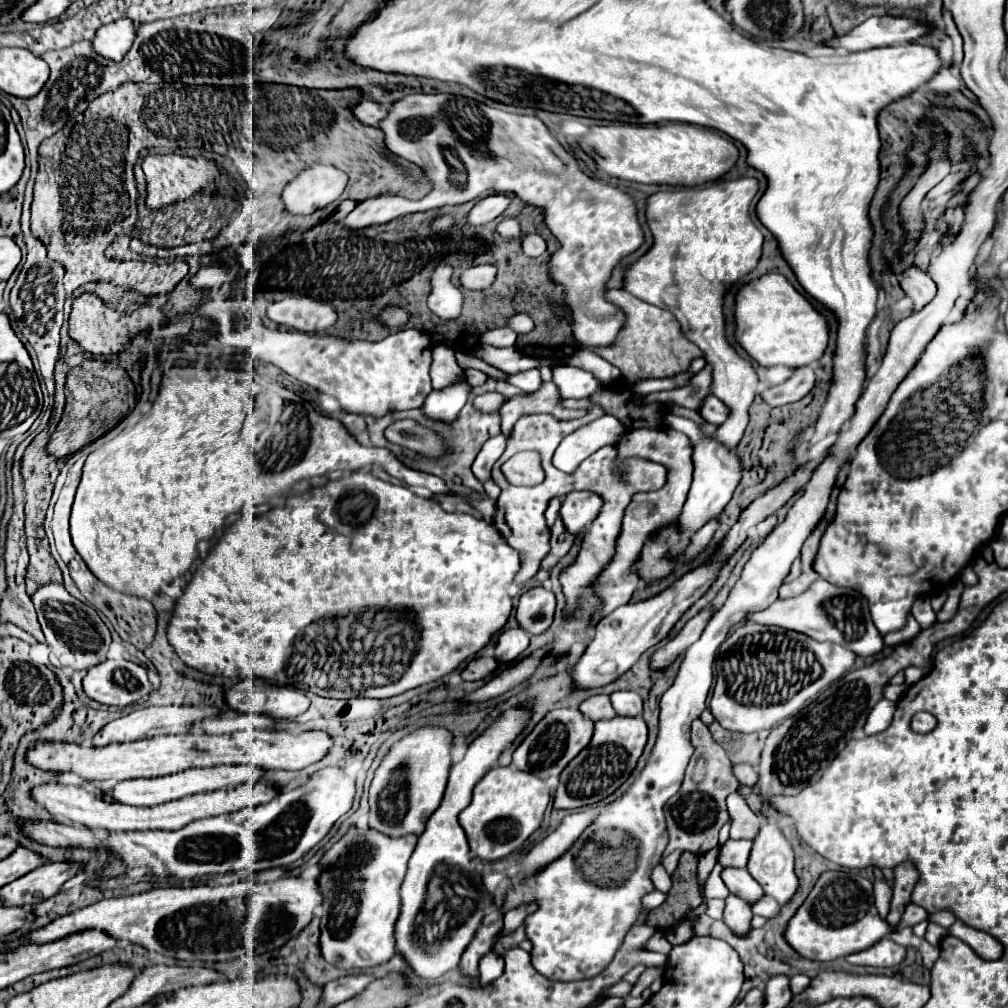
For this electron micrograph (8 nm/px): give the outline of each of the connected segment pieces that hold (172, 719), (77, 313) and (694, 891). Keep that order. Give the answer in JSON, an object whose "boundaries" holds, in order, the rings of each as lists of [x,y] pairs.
{"boundaries":[[[[144,707],[138,711],[132,711],[126,717],[120,717],[112,723],[108,723],[98,735],[94,735],[92,745],[108,745],[108,743],[118,743],[118,741],[136,741],[136,739],[146,739],[146,737],[156,737],[156,735],[176,735],[176,733],[186,733],[196,721],[202,721],[206,717],[216,717],[220,715],[220,709],[216,707]]],[[[80,295],[72,301],[72,311],[68,319],[68,335],[88,353],[93,355],[110,355],[110,353],[120,353],[124,349],[124,343],[132,339],[134,335],[150,329],[164,325],[166,317],[162,313],[154,313],[154,307],[142,305],[134,315],[126,315],[122,311],[112,309],[106,301],[102,301],[98,295]]],[[[684,853],[680,857],[678,869],[672,875],[672,889],[666,895],[666,901],[650,911],[648,915],[648,925],[660,929],[660,931],[670,931],[678,921],[686,917],[686,913],[694,907],[698,907],[702,901],[698,901],[698,857],[692,853]]]]}

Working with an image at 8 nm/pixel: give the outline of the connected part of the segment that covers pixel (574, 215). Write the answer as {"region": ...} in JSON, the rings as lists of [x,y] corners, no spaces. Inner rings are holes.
{"region":[[[442,93],[408,95],[400,99],[396,105],[392,105],[392,115],[388,115],[388,119],[380,123],[380,127],[386,133],[386,147],[394,155],[400,155],[406,161],[420,165],[426,171],[426,179],[432,181],[432,191],[420,201],[406,201],[396,195],[368,197],[356,203],[356,207],[344,217],[344,225],[352,229],[360,229],[368,225],[382,225],[398,217],[410,215],[410,213],[440,209],[446,205],[462,205],[466,201],[480,197],[482,193],[488,193],[490,189],[502,191],[502,193],[514,193],[512,185],[516,183],[518,185],[516,195],[520,195],[526,205],[536,205],[544,211],[546,225],[550,227],[550,231],[562,245],[552,255],[550,271],[552,271],[554,283],[564,287],[566,305],[572,309],[574,339],[586,347],[612,347],[614,345],[616,335],[626,325],[626,317],[620,311],[620,307],[604,299],[606,283],[610,281],[614,267],[624,257],[638,251],[640,245],[644,243],[644,233],[638,223],[638,211],[636,211],[634,199],[628,193],[622,193],[616,187],[610,187],[602,181],[594,181],[592,177],[582,173],[578,167],[578,161],[552,137],[550,129],[538,117],[504,113],[500,109],[492,109],[482,103],[476,103],[474,99],[468,99],[468,97],[442,95]],[[474,141],[486,141],[486,145],[478,147]]]}

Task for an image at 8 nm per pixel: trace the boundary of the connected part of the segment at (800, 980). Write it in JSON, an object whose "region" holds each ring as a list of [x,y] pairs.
{"region":[[[797,974],[790,978],[790,991],[794,995],[798,995],[808,987],[810,984],[810,978],[804,974]]]}

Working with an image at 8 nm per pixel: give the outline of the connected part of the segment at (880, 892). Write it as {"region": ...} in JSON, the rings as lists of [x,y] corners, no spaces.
{"region":[[[876,867],[873,871],[876,875],[876,883],[873,883],[874,905],[880,913],[880,917],[886,917],[890,911],[890,902],[892,899],[892,888],[883,877],[882,871]]]}

